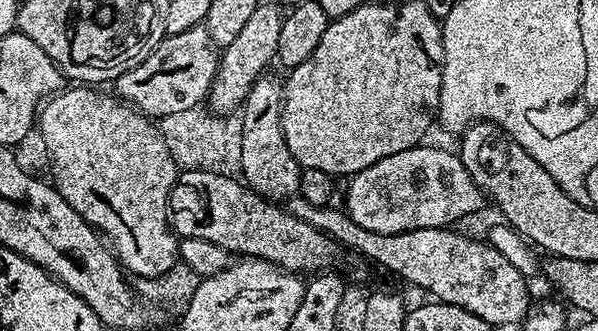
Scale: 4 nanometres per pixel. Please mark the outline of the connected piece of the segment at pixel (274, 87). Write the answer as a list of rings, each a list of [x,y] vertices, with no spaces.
[[[263,75],[252,85],[243,103],[242,152],[240,175],[247,187],[263,199],[282,203],[295,198],[301,190],[303,168],[292,156],[292,151],[284,140],[282,127],[282,104],[284,89],[278,82]]]

